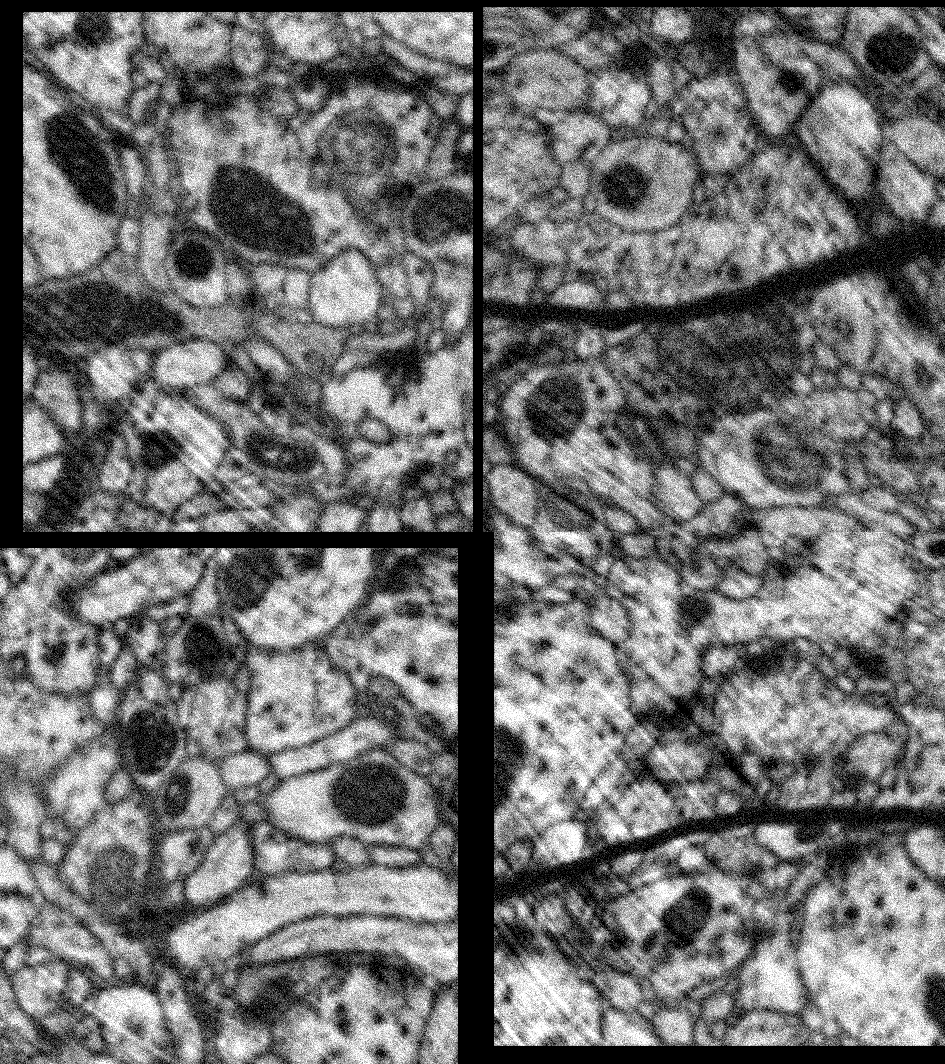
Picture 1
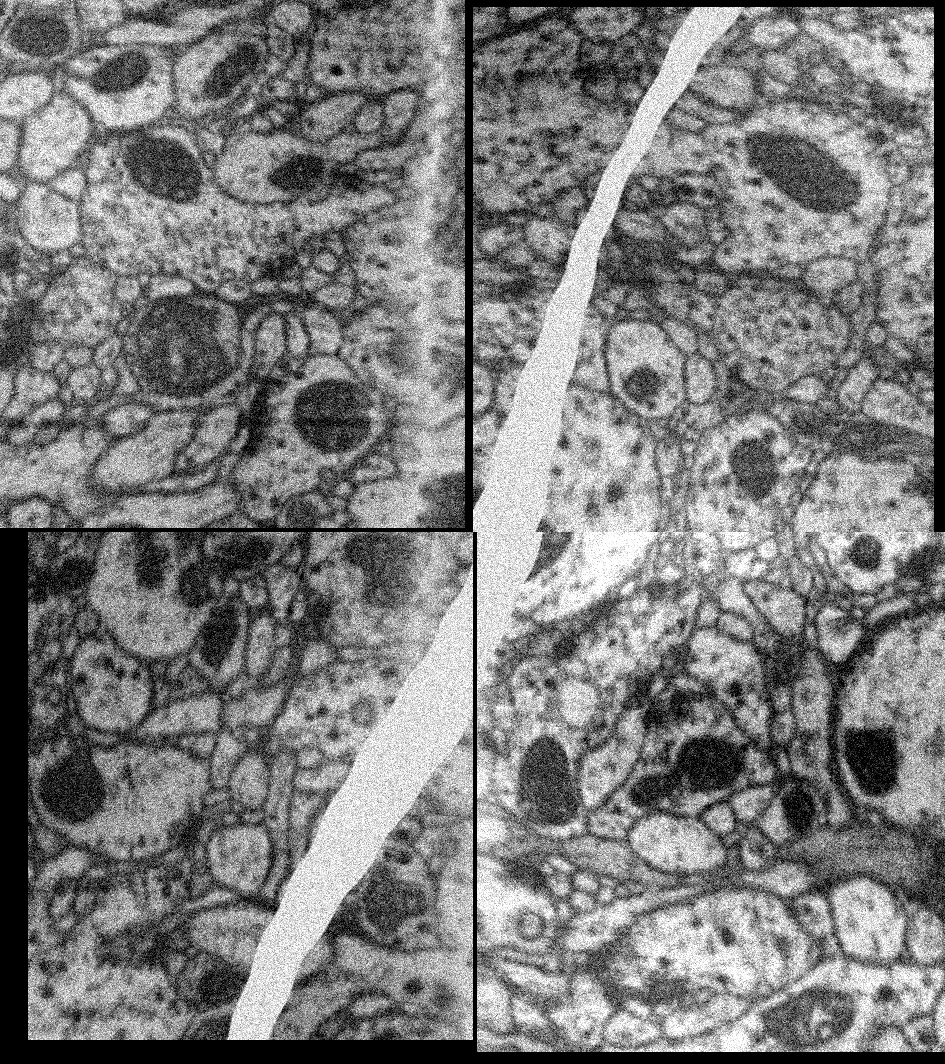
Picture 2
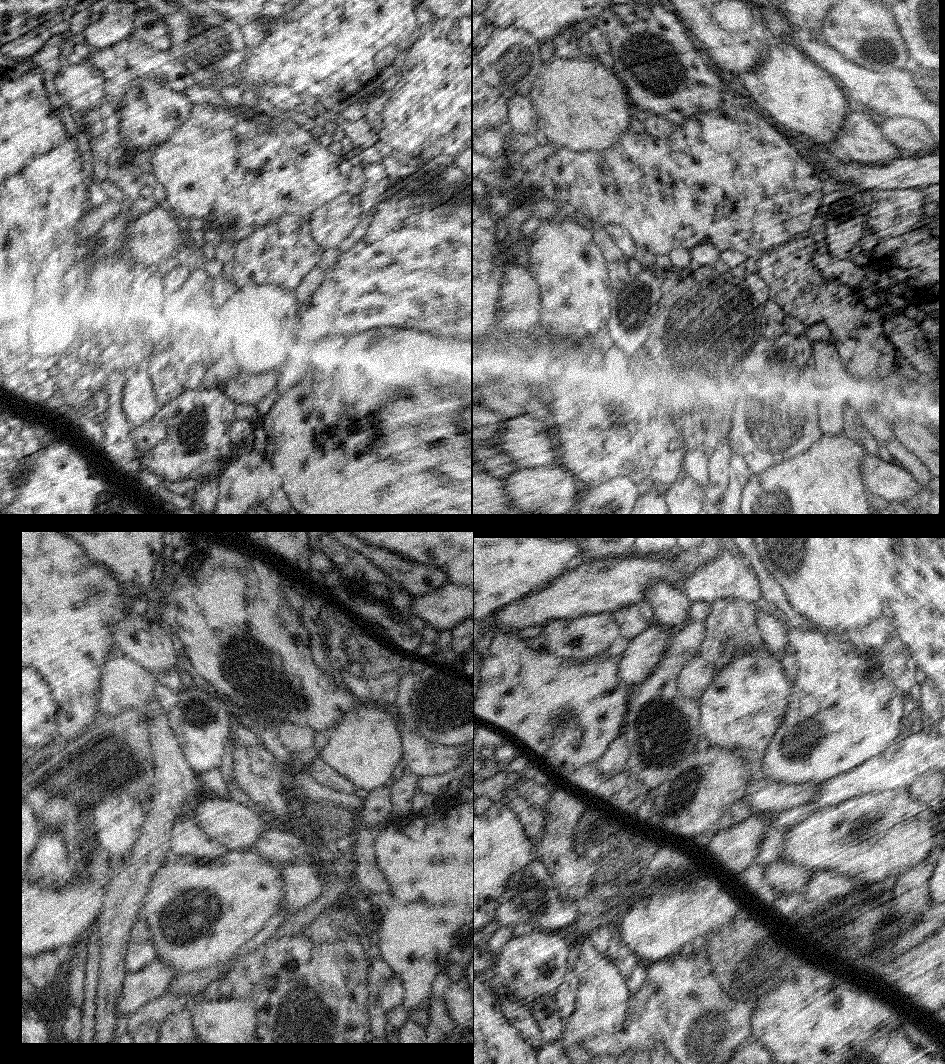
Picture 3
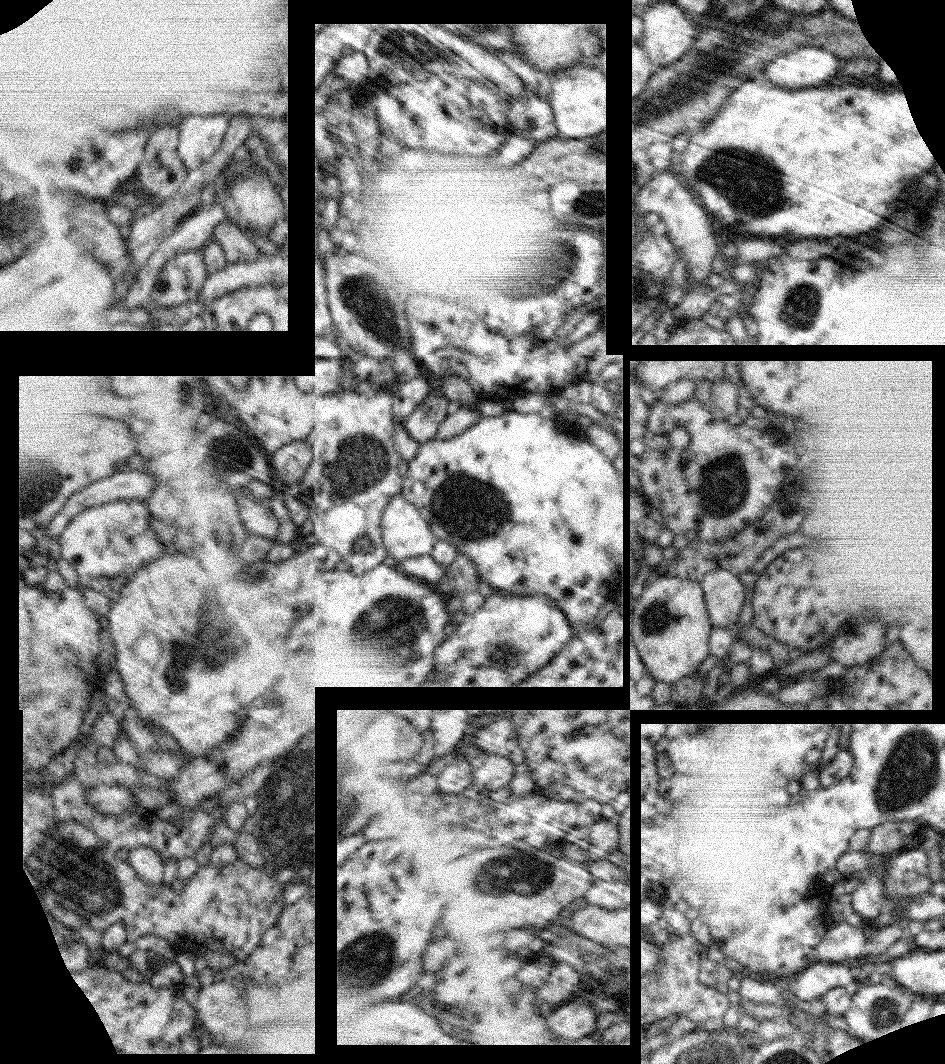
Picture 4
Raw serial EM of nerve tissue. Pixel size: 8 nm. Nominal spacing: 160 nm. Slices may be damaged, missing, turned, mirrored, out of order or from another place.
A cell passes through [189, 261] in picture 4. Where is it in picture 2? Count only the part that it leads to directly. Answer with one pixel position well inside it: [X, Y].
[302, 807]

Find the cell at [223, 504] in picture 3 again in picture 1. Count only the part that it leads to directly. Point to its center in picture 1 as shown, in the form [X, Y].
[768, 980]

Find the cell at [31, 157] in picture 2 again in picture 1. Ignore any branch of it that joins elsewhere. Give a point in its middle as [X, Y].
[841, 131]

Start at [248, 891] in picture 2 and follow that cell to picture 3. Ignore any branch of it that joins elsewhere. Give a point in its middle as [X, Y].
[729, 855]

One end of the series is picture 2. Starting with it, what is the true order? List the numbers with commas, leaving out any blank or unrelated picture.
2, 4, 1, 3

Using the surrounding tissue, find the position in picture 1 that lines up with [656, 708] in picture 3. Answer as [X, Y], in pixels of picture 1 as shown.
[137, 708]

